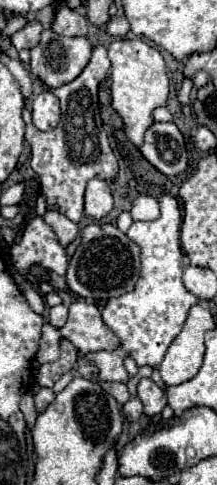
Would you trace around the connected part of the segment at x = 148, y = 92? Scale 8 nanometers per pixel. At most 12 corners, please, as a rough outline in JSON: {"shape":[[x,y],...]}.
{"shape":[[143,39],[109,45],[111,105],[133,145],[167,103],[161,53]]}

